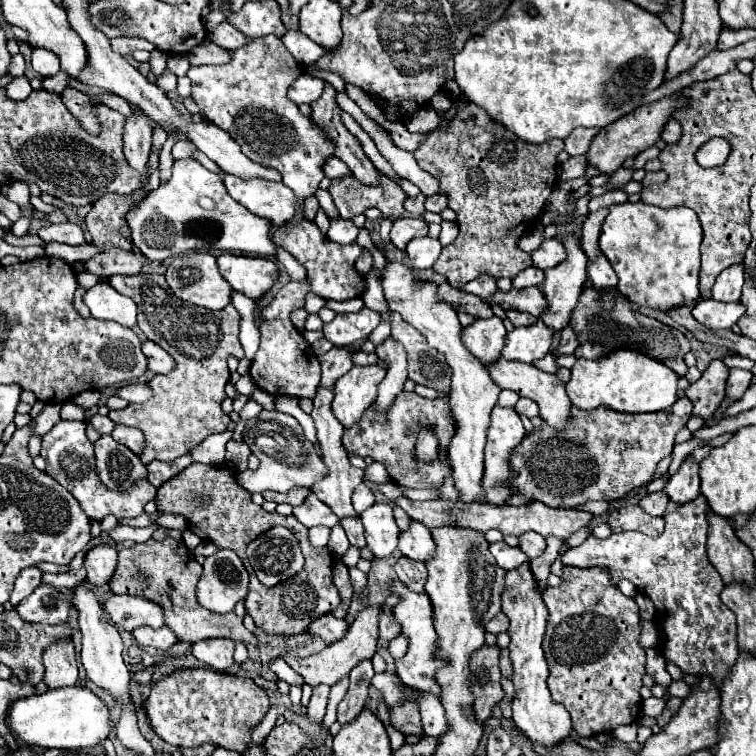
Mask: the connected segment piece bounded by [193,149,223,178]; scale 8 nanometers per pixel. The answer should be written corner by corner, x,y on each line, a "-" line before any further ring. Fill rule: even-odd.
197,149
194,151
193,158
196,159
198,162
200,162
206,169
218,174
218,176
222,178
223,171
220,169
220,167
216,163
210,160
204,153
202,153
201,151

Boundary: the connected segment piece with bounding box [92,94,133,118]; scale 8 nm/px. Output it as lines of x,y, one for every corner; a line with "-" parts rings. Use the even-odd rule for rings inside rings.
99,94
92,96
92,102
105,104
121,113
126,118
131,116
131,112
133,112
128,102
115,94

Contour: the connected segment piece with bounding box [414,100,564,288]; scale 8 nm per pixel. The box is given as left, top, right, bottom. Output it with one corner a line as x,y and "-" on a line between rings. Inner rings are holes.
458,100
454,106
458,114
450,118
446,128
430,132
416,148
414,158
422,170
440,180
440,192
448,196
448,206
458,214
460,234
454,244
442,248
434,272
442,274
450,286
462,288
480,274
514,278
530,268
532,258
518,248
518,238
540,216
540,174
542,206
558,182
556,156
564,150
564,142
528,144
504,126
490,122
486,112
472,102

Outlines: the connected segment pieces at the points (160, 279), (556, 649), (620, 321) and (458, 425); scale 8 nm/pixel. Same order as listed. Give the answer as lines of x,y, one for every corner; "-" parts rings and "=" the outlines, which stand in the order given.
136,274
136,276
114,276
108,280
120,294
130,296
136,306
138,306
138,326
140,330
146,334
148,340
156,342
158,346
162,346
170,356
174,356
176,360
176,368
166,374
166,376
154,376
148,386
152,390
152,398
144,404
130,404
124,410
116,410
110,412
110,420
114,420
116,424
124,424
124,426
134,426
140,428
144,434
144,448
140,454
140,460
144,464
150,464
152,460
176,460
178,456
184,456
192,446
200,444
206,436
214,434
214,432
224,432
226,426
230,424
230,416
226,416
222,412
222,400
226,398
224,386
230,380
230,370
228,370
228,356
236,356
236,358
244,358
244,350
242,344
238,340
238,332
240,332
240,312
228,304
224,310
206,310
202,306
194,306
194,304
186,304
182,300
178,300
172,290
166,284
164,276
158,274
=
564,566
560,586
546,590
544,604
548,608
548,628
544,636
544,654
550,668
548,688
552,700
568,708
578,736
592,738
600,732
610,734
616,726
636,722
642,704
642,676
646,674
646,654
638,644
640,616
636,602
612,586
606,570
576,570
574,566
=
594,286
584,288
584,292
582,292
572,316
570,316
570,328
574,328
574,332
578,336
576,358
600,360
614,350
628,348
628,350
638,350
638,352
662,362
664,366
674,370
678,376
684,376
688,370
684,364
684,354
690,350
688,338
680,330
670,328
670,326
658,322
656,318
634,312
628,298
624,298
616,290
612,294
612,302
614,302
612,310
604,310
602,308
602,294
=
388,262
382,274
384,296
388,300
388,308
398,312
404,322
412,324
418,332
422,332
432,348
446,356
446,362
452,370
452,384
450,384
450,416
454,420
454,436
450,438
450,464
454,468
454,484
462,494
462,502
474,502
482,498
480,478
482,478
482,462
484,462
484,444
486,444
486,430
490,426
490,412
498,402
500,386
490,378
486,366
478,362
462,344
462,326
458,320
456,310
446,306
444,302
438,304
436,284
428,282
414,290
416,276
412,270
400,262

